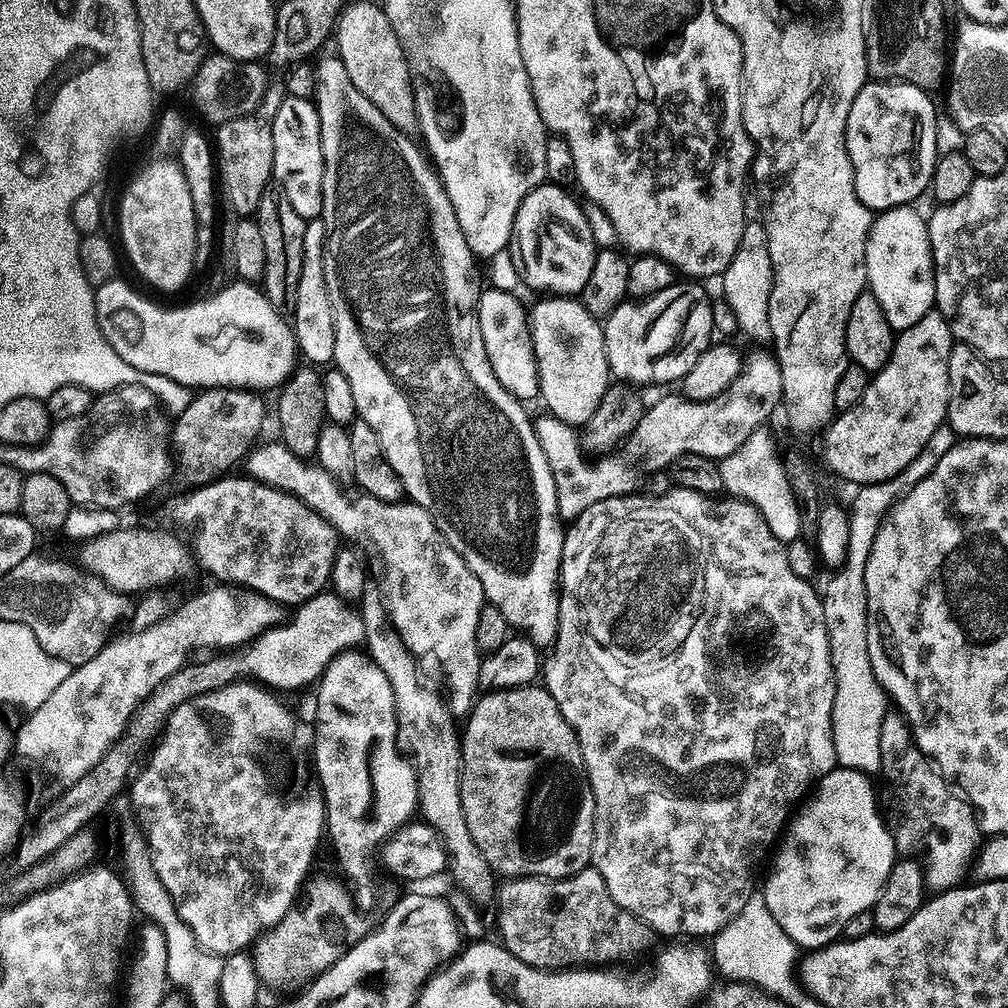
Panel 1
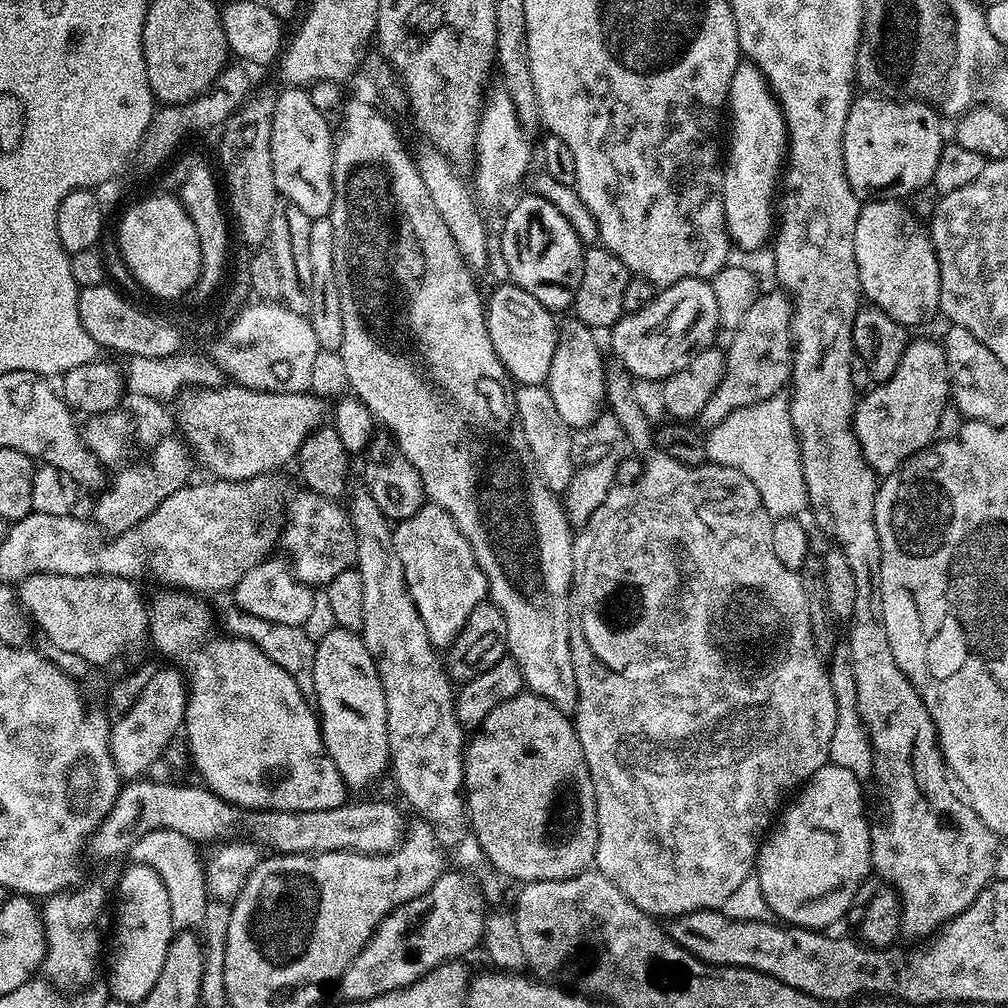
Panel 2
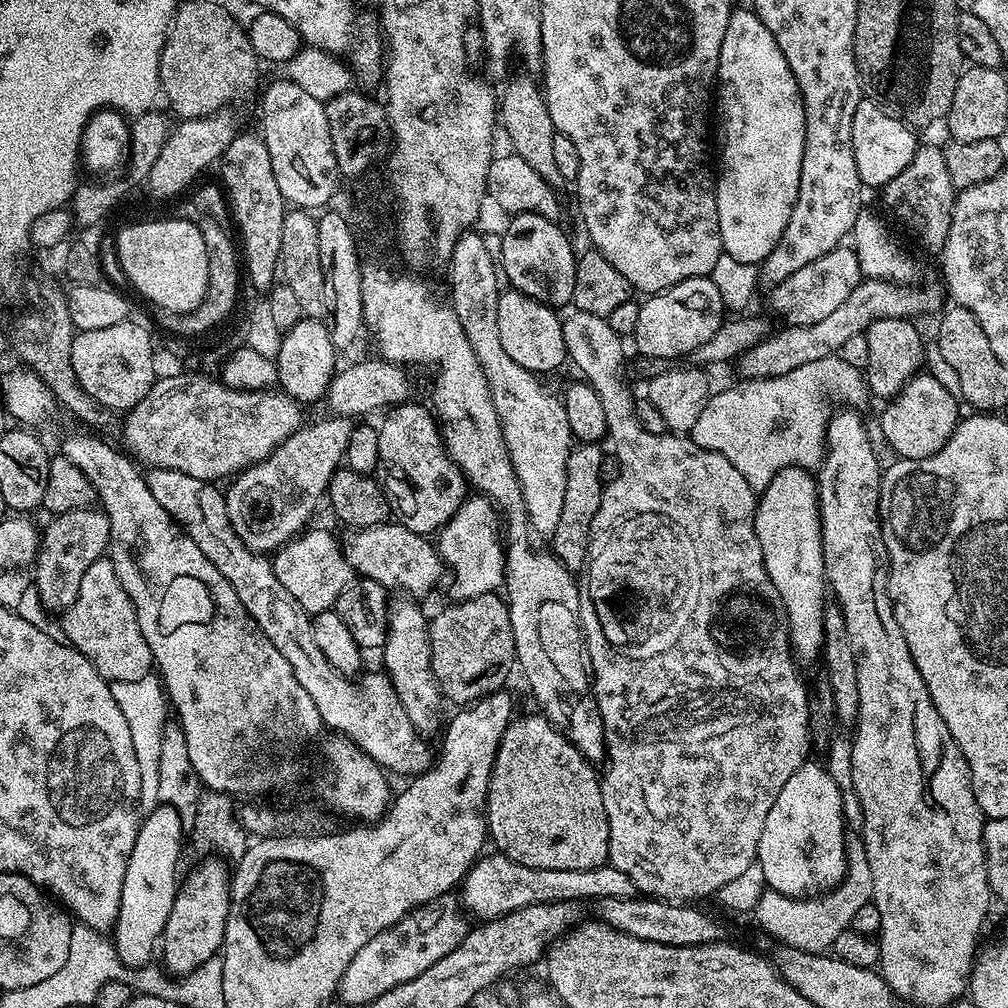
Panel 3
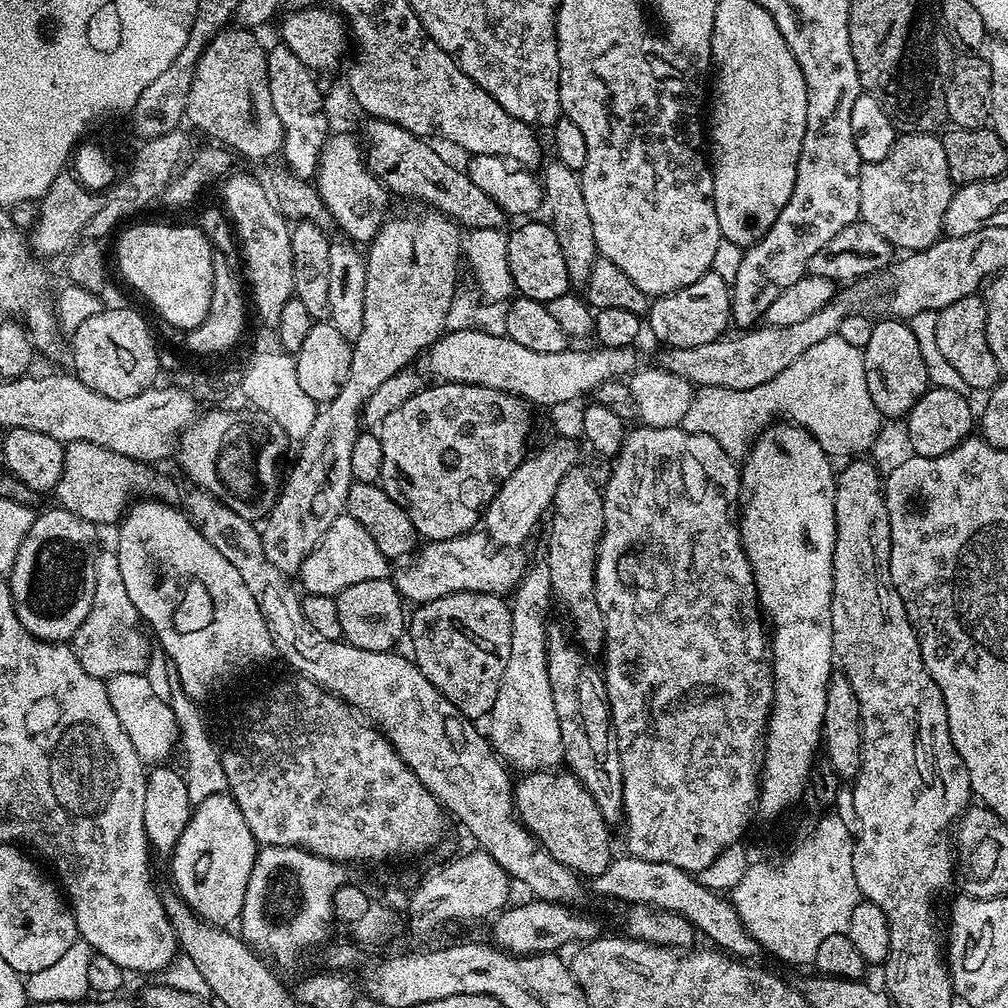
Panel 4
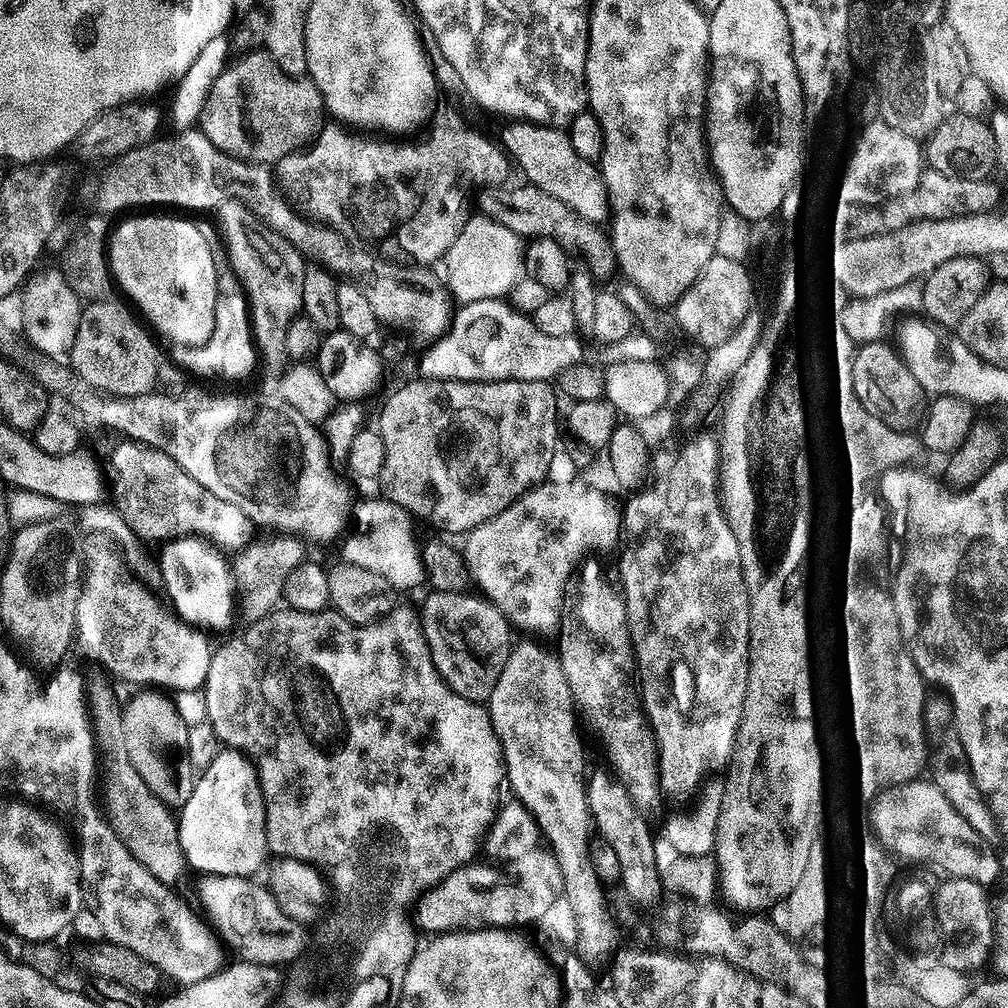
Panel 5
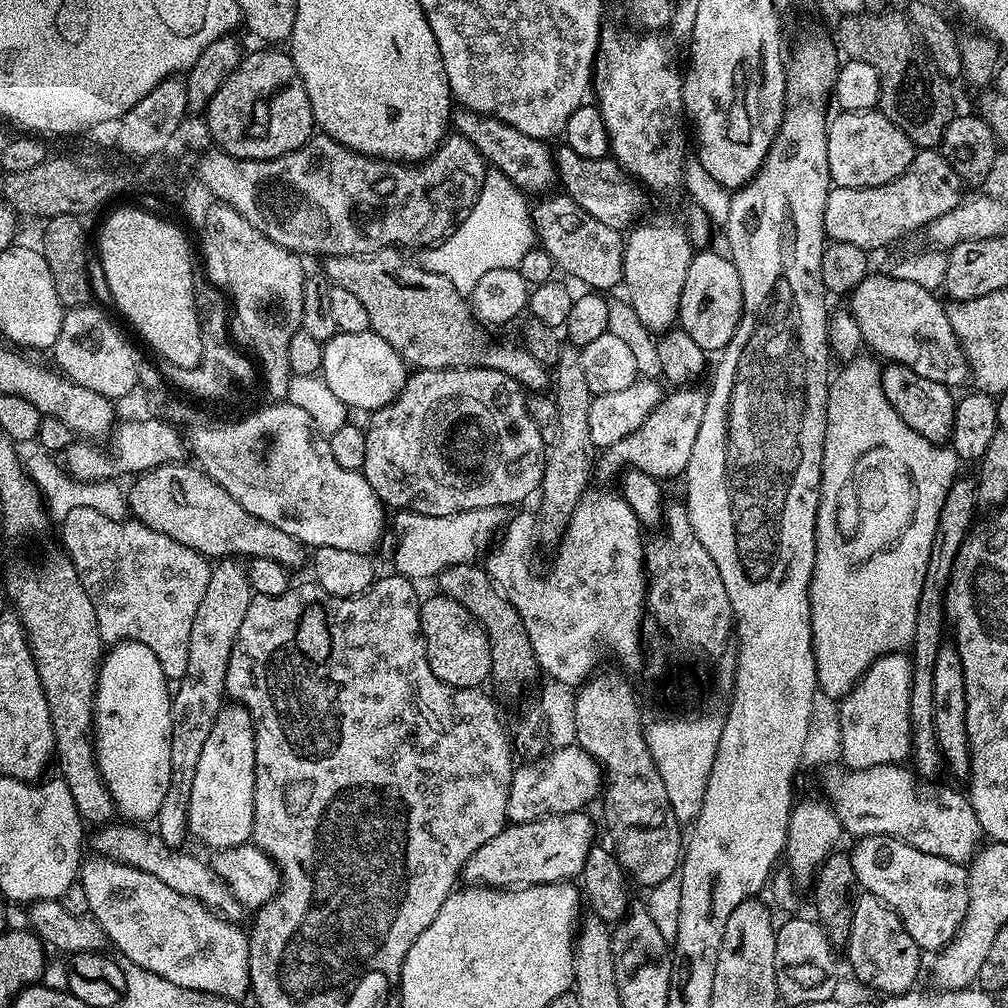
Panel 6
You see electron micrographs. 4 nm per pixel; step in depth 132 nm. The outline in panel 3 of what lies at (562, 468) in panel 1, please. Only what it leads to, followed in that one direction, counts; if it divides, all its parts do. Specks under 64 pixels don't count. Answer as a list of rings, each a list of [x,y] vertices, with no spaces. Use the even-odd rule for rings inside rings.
[[[841,246],[802,266],[802,270],[797,270],[795,274],[790,274],[790,278],[775,285],[771,289],[772,308],[784,319],[785,325],[816,323],[833,313],[861,281],[862,273],[855,248]]]

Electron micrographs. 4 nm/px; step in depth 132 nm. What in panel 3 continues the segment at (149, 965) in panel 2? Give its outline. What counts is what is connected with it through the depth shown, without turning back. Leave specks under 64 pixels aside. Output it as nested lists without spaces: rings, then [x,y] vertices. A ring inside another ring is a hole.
[[[156,806],[152,813],[143,817],[140,829],[134,842],[134,850],[128,856],[126,878],[120,891],[120,915],[116,917],[114,925],[114,945],[117,958],[129,969],[141,968],[153,958],[152,951],[157,951],[158,941],[163,937],[164,927],[170,918],[170,910],[174,906],[178,876],[176,880],[176,867],[180,864],[180,847],[185,846],[186,829],[179,814],[172,807]]]

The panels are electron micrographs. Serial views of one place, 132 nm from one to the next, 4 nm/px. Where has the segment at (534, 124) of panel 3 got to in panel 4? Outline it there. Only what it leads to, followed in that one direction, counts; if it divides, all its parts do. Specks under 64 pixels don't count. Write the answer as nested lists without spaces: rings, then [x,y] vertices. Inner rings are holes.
[[[559,162],[545,163],[542,168],[544,199],[547,207],[552,207],[550,227],[558,238],[558,246],[562,246],[562,256],[566,258],[566,274],[569,285],[573,289],[583,289],[590,282],[590,270],[594,270],[597,258],[594,242],[594,226],[590,222],[590,214],[586,210],[586,198],[582,194],[580,173],[570,170],[570,166]]]

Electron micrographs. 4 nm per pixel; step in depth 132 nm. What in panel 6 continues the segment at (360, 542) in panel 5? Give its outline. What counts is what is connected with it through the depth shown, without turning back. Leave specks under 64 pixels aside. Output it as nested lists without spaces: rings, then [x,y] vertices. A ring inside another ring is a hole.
[[[479,508],[459,512],[454,516],[423,516],[417,512],[400,510],[393,516],[396,517],[393,520],[391,517],[390,528],[391,531],[392,528],[396,531],[396,553],[392,556],[393,562],[396,563],[395,571],[401,576],[407,576],[413,582],[428,580],[431,576],[433,579],[439,572],[455,564],[473,563],[497,539],[498,533],[506,523],[506,512],[502,508]]]

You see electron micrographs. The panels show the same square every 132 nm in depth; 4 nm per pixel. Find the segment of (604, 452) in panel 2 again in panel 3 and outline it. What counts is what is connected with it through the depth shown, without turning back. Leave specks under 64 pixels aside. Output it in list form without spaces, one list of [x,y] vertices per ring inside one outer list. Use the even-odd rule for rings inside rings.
[[[577,443],[570,458],[566,458],[566,498],[562,502],[558,527],[550,537],[550,551],[573,574],[579,573],[579,568],[581,571],[588,563],[588,546],[592,538],[594,514],[598,514],[598,506],[604,493],[604,456],[600,450],[600,444]]]

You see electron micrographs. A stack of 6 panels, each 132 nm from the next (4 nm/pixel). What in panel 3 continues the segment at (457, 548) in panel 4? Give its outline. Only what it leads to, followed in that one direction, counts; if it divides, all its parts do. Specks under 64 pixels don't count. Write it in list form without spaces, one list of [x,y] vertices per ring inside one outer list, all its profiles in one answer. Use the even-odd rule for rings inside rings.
[[[385,522],[383,524],[374,524],[367,528],[353,528],[345,531],[345,536],[339,537],[340,549],[344,552],[346,562],[352,568],[357,577],[365,580],[378,582],[383,588],[395,590],[401,588],[401,593],[407,594],[412,598],[421,598],[428,596],[436,588],[436,583],[440,580],[440,575],[445,575],[446,565],[440,558],[437,545],[431,544],[428,536],[419,536],[414,530],[402,526],[398,522]]]

